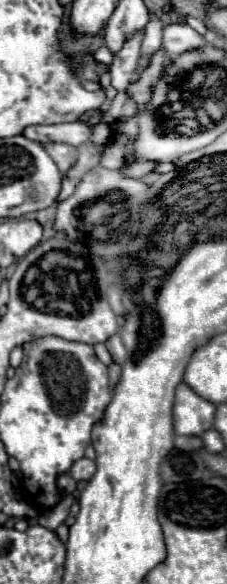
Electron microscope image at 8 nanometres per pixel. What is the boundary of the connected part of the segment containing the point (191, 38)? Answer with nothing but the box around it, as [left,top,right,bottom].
[164,24,204,54]

